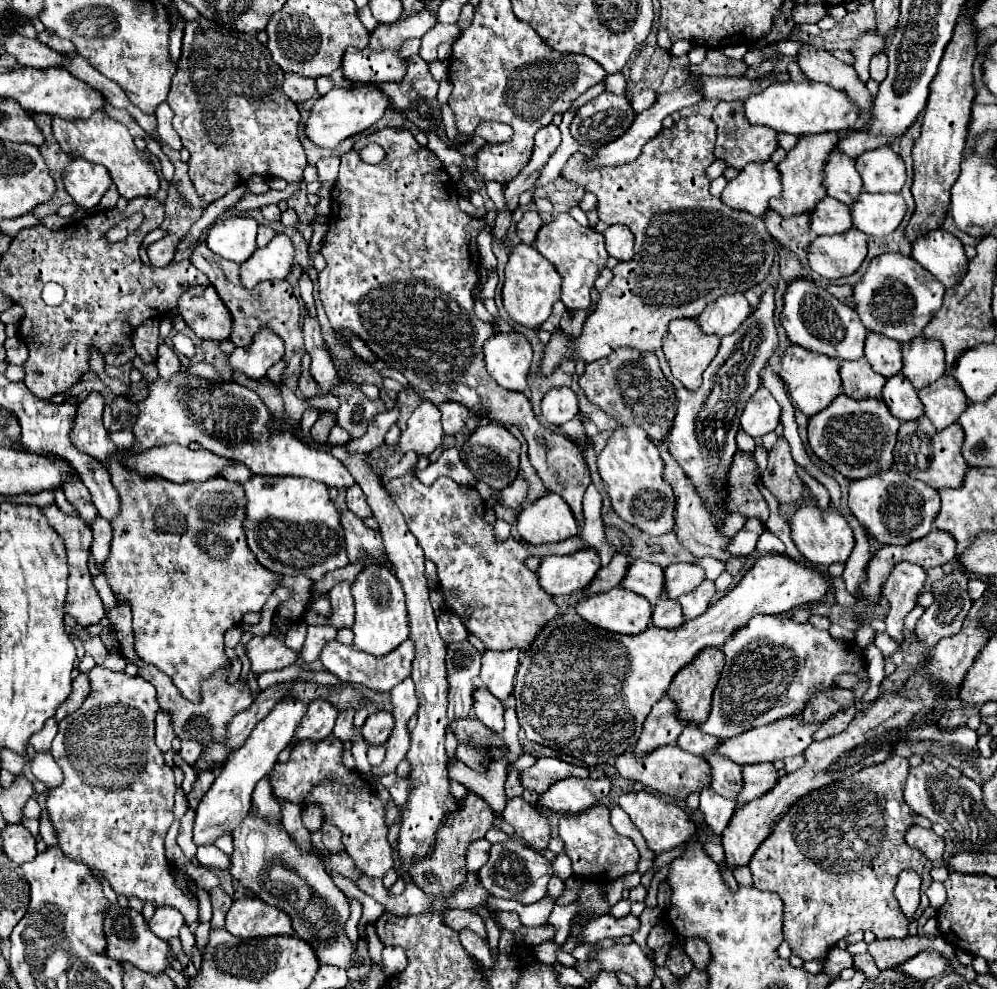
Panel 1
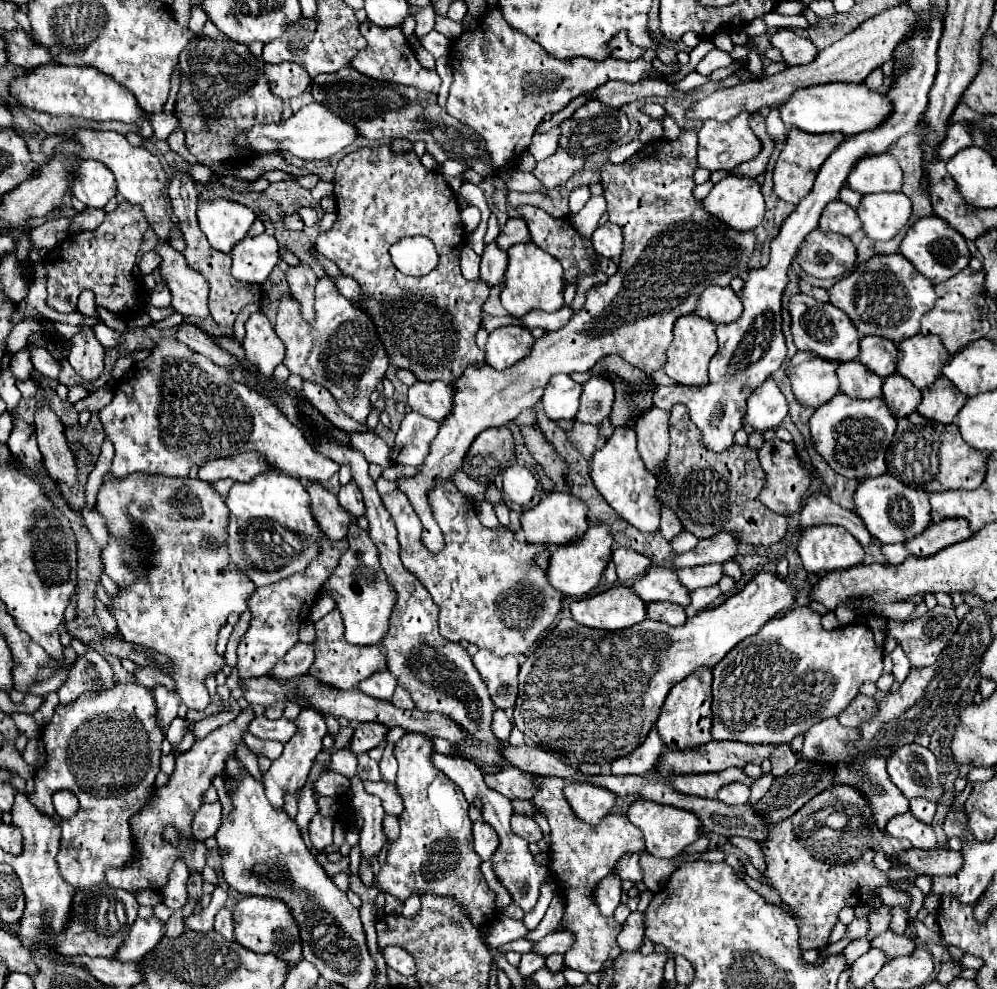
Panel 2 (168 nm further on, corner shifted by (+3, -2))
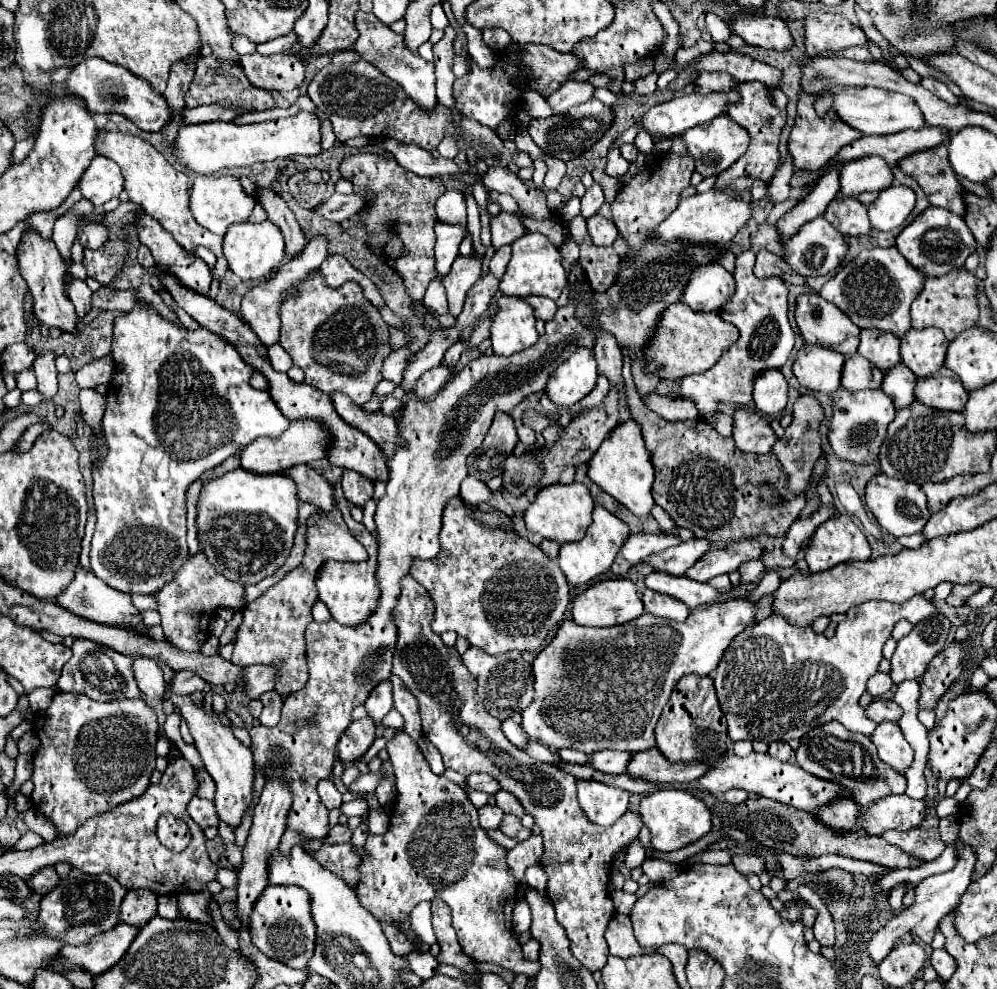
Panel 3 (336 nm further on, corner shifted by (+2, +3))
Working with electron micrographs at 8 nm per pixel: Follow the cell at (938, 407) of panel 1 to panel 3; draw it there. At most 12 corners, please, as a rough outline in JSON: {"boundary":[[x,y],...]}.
{"boundary":[[947,373],[919,379],[915,399],[963,411],[969,393]]}

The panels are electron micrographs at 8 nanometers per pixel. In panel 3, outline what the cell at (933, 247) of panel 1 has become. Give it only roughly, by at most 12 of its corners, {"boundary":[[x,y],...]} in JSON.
{"boundary":[[927,207],[897,249],[923,275],[963,267],[977,249],[963,217]]}

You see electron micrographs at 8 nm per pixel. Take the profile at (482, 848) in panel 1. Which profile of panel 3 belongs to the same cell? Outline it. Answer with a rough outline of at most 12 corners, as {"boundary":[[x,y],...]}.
{"boundary":[[497,805],[479,809],[485,831],[499,829],[503,811]]}

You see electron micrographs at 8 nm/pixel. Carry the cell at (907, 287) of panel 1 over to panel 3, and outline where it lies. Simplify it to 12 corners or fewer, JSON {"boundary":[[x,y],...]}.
{"boundary":[[895,247],[865,249],[821,297],[903,337],[925,285]]}

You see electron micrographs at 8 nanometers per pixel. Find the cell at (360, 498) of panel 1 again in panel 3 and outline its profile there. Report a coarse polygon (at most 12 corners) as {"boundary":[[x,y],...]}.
{"boundary":[[343,471],[345,499],[363,507],[373,497],[373,481]]}

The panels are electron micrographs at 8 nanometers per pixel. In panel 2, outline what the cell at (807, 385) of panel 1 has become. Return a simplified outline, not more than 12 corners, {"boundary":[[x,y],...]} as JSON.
{"boundary":[[798,352],[786,368],[796,400],[818,408],[838,392],[836,362]]}

